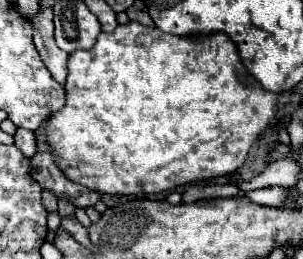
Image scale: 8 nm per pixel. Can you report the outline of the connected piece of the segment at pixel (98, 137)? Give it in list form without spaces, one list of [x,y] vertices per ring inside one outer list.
[[[130,21],[128,25],[118,25],[112,33],[100,33],[94,47],[88,51],[76,51],[68,57],[68,77],[66,77],[66,103],[62,111],[56,111],[46,121],[46,139],[52,147],[52,157],[60,171],[74,183],[80,183],[92,191],[100,193],[160,193],[166,189],[174,189],[198,179],[210,179],[216,175],[226,175],[236,171],[246,155],[252,143],[260,137],[260,133],[268,127],[268,123],[274,119],[274,107],[276,107],[276,93],[264,91],[258,87],[258,83],[242,83],[238,75],[244,75],[244,67],[240,63],[240,55],[236,45],[224,37],[224,33],[208,35],[208,37],[176,37],[170,33],[164,33],[160,29],[144,27],[136,21]]]

